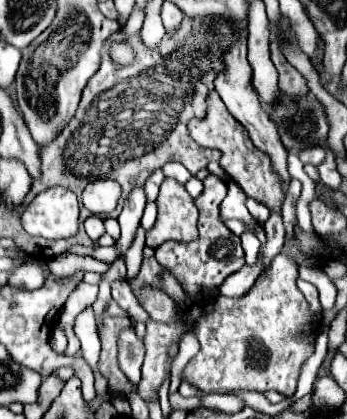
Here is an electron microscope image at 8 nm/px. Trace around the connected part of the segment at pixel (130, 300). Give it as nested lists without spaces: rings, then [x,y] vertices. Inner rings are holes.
[[[113,281],[111,283],[111,295],[115,297],[115,301],[117,301],[117,305],[121,309],[125,309],[127,313],[131,313],[131,317],[135,317],[141,323],[149,321],[149,315],[139,307],[139,303],[137,303],[131,287],[127,285],[127,281]]]

